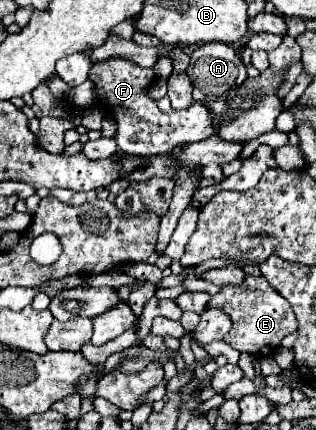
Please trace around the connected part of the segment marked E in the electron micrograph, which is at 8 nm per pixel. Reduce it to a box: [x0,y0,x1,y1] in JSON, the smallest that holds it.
[207,276,297,356]

